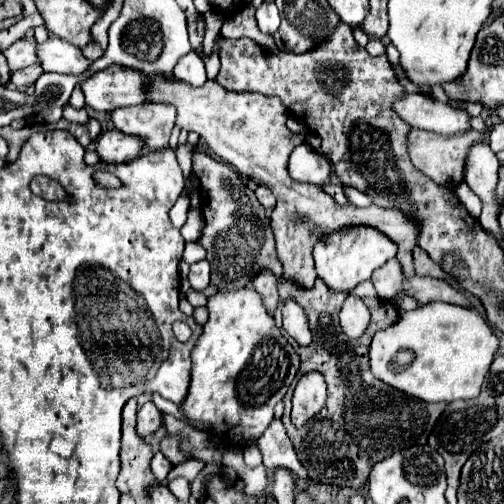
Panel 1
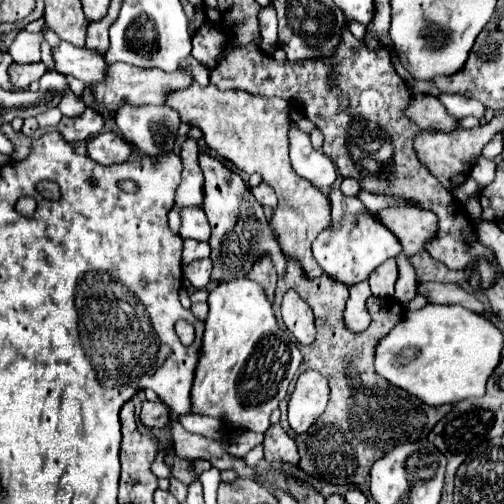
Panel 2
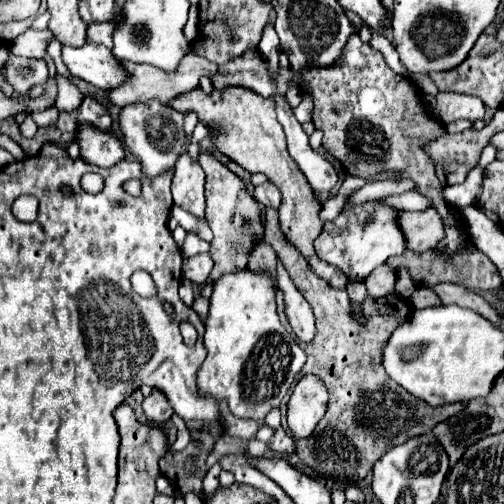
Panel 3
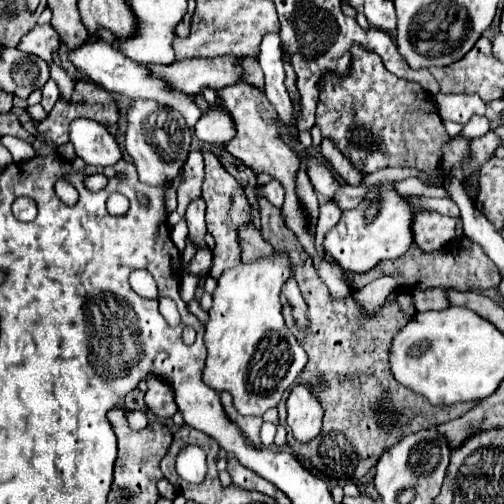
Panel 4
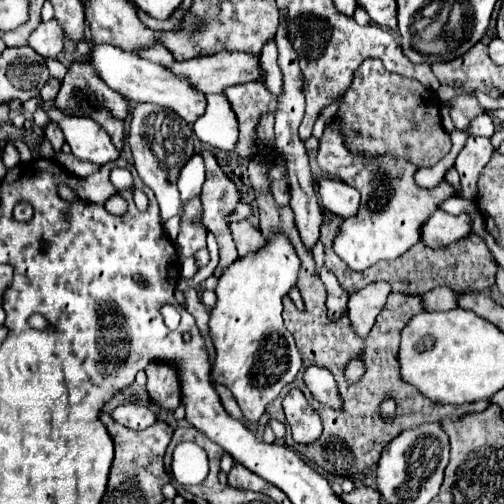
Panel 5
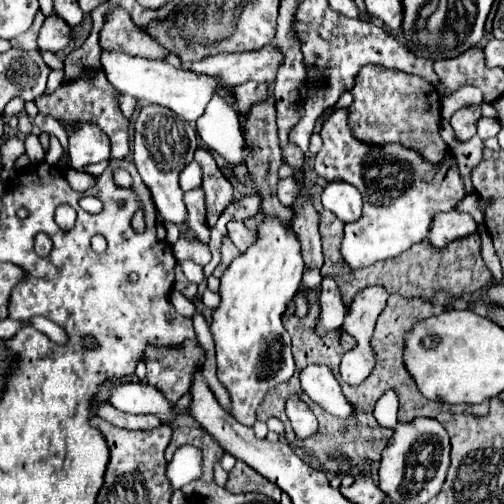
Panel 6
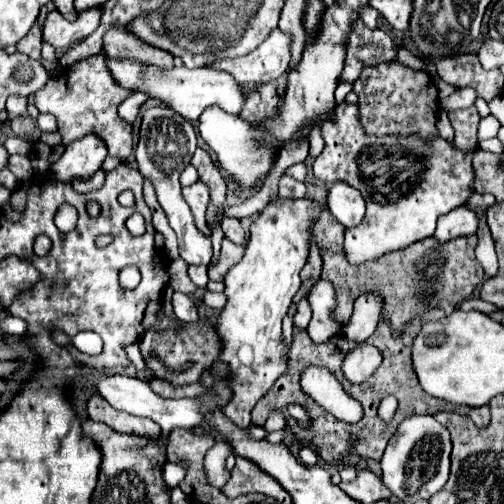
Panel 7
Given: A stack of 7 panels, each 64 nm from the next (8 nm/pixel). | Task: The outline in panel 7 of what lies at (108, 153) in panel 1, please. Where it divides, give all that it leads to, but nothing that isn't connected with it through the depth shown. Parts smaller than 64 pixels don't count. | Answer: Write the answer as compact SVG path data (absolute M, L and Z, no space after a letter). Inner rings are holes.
M86 134L66 146L62 158L52 164L52 174L60 182L70 182L74 176L92 176L108 156L106 144L98 134Z

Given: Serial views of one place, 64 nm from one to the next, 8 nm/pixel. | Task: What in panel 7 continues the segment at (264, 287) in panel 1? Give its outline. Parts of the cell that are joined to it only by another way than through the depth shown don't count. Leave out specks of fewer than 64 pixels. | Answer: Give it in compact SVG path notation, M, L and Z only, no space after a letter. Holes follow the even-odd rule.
M226 218L226 220L222 222L222 230L224 230L224 234L228 236L228 240L232 240L234 244L238 244L238 246L244 246L244 244L246 244L246 232L242 230L240 220L236 220L236 218Z

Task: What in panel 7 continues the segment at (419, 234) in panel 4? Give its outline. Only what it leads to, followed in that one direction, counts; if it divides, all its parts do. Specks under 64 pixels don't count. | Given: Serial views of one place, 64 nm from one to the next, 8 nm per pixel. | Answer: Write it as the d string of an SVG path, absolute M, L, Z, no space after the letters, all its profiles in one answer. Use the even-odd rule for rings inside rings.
M460 206L444 216L440 216L434 238L438 242L448 242L460 236L468 236L468 234L476 234L478 228L478 218L472 210L468 210L466 206Z

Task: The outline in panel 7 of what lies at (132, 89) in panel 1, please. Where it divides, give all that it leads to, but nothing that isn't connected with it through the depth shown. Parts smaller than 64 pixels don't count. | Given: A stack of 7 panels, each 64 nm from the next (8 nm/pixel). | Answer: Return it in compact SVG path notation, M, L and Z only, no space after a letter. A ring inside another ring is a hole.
M276 28L276 32L272 32L272 36L268 36L268 40L264 40L264 44L260 44L260 48L252 50L250 54L216 60L208 68L234 76L240 86L274 82L288 68L290 40L292 38L288 34Z

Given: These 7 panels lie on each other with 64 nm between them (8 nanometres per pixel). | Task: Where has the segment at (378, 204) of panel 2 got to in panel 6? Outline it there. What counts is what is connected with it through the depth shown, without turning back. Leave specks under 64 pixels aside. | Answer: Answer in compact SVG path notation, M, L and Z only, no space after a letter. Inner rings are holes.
M470 194L466 196L464 200L460 200L454 210L460 210L460 212L468 212L472 214L478 222L482 222L482 214L484 214L484 202L480 198L476 198L476 194Z

